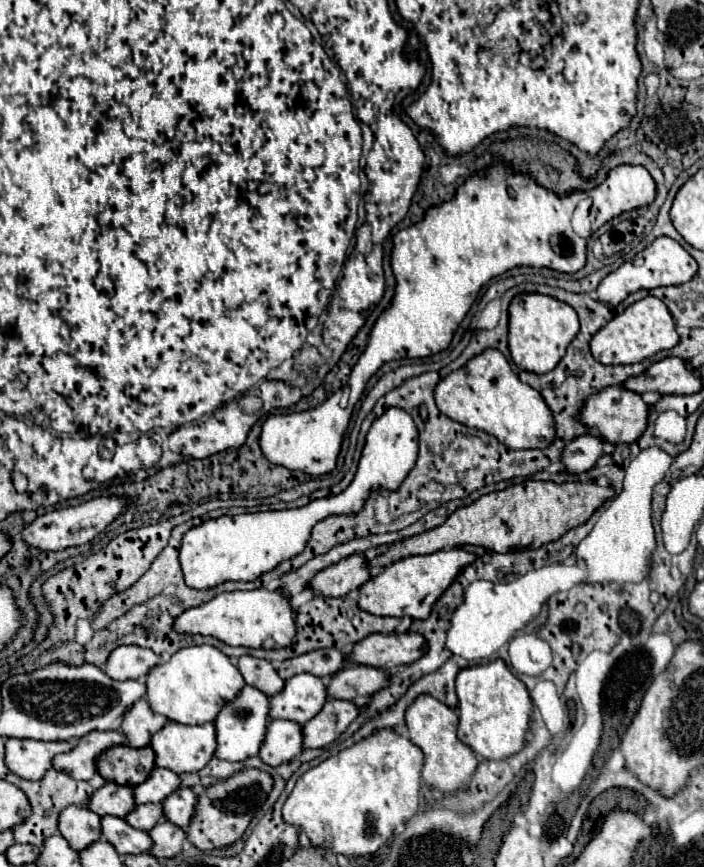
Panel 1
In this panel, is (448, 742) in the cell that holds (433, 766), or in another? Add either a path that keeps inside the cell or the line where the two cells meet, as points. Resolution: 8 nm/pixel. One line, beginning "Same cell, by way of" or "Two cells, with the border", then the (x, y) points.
Same cell, by way of (434, 752)

